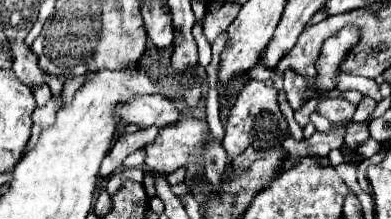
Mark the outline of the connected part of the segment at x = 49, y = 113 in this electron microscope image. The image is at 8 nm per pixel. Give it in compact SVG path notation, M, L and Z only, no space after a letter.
M51 98L45 106L37 106L35 108L35 112L33 112L33 134L31 134L31 140L27 144L27 150L31 150L31 146L35 146L41 130L47 128L53 122L53 118L55 118L55 114L57 114L57 110L61 106L63 106L61 98Z

